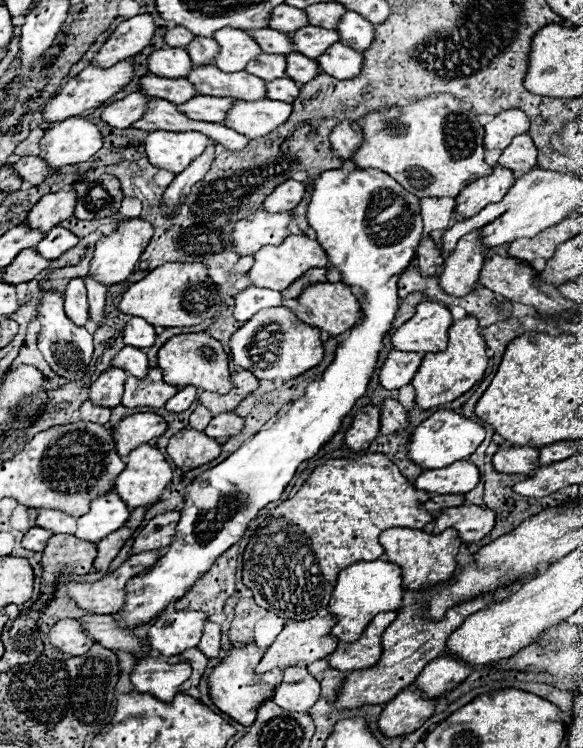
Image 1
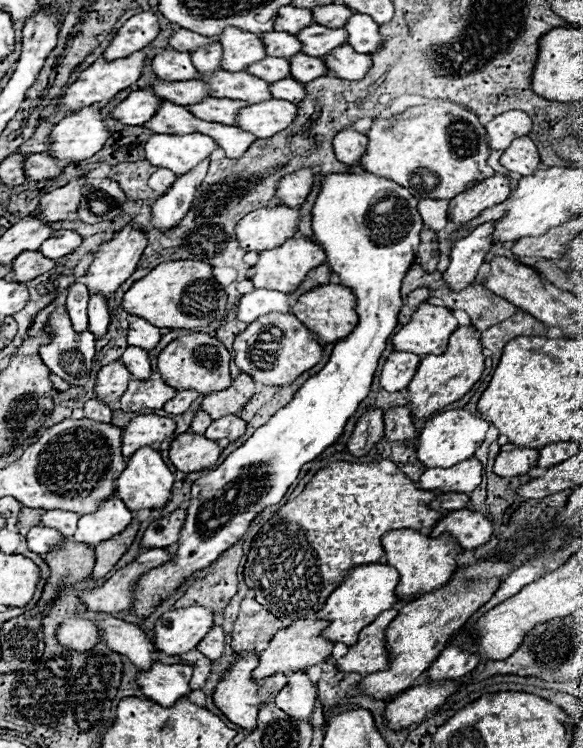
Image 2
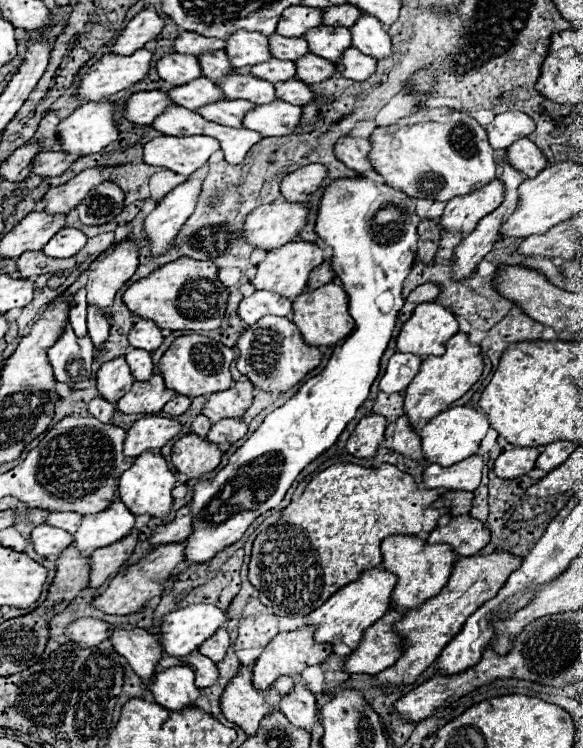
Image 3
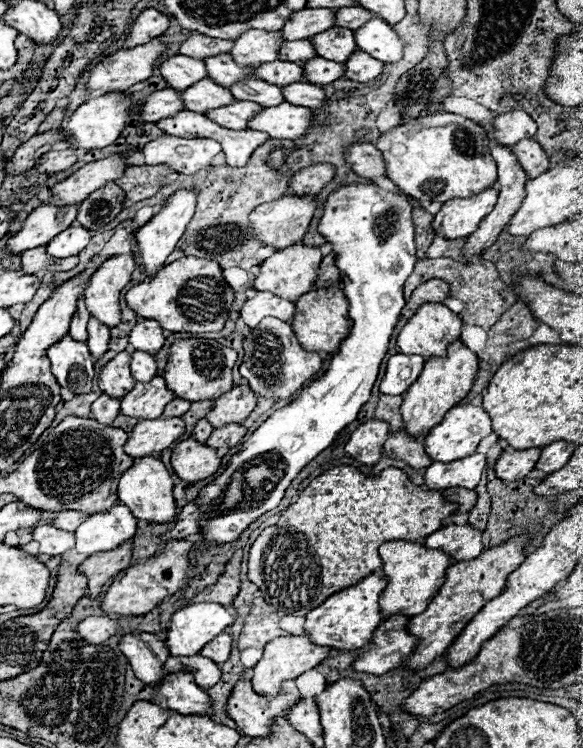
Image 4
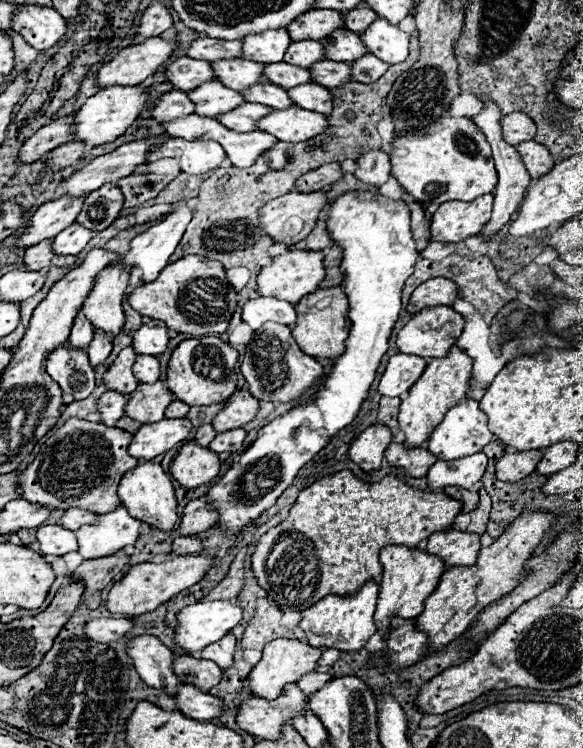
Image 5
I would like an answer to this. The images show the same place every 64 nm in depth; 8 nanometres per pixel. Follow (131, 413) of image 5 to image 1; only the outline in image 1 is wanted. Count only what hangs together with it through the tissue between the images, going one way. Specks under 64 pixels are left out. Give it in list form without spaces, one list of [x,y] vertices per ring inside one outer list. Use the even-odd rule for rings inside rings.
[[[150,368],[144,378],[126,378],[126,390],[122,396],[122,406],[152,406],[162,408],[178,392],[178,386],[166,384],[162,380],[160,368]]]

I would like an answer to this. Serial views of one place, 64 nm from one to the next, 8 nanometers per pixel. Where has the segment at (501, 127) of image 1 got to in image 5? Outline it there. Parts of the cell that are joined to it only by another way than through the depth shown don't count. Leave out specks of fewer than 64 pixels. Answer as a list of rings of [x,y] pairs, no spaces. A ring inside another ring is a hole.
[[[524,112],[506,114],[506,116],[502,116],[500,124],[502,124],[504,142],[508,142],[512,146],[536,136],[536,124]]]

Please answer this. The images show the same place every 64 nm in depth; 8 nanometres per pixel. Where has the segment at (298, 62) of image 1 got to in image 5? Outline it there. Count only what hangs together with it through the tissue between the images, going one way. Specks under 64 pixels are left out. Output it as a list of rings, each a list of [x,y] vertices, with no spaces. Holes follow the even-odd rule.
[[[326,60],[326,64],[314,64],[314,68],[310,68],[310,76],[316,84],[334,88],[350,80],[350,64],[334,64]]]

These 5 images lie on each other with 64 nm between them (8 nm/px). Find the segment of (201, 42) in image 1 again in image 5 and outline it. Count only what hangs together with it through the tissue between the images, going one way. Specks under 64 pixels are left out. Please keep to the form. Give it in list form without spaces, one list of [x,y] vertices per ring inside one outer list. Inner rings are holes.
[[[216,60],[212,68],[218,82],[232,90],[246,90],[252,84],[266,82],[262,76],[264,64],[250,64],[250,60]]]

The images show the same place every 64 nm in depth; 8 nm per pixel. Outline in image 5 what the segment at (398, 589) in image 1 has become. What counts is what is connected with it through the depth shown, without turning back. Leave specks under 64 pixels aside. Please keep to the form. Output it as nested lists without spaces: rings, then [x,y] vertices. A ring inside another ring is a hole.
[[[368,580],[358,594],[348,596],[326,596],[312,608],[302,612],[300,628],[304,630],[308,644],[316,648],[336,648],[336,650],[360,650],[368,642],[368,638],[376,632],[374,624],[374,612],[376,612],[376,600],[378,600],[380,584],[376,580]]]

